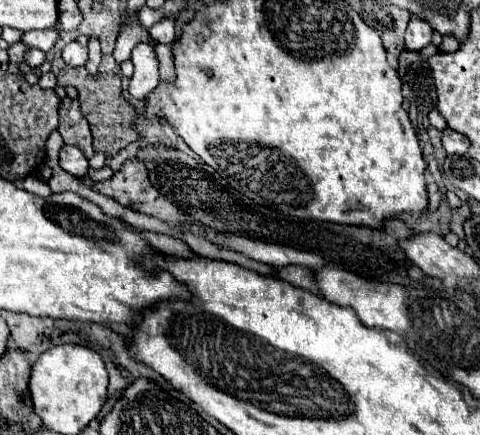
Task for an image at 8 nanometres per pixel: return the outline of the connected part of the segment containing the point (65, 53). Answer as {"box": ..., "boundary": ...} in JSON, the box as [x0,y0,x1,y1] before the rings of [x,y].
{"box":[62,42,88,66],"boundary":[[[70,42],[66,44],[66,48],[62,50],[62,58],[70,64],[70,66],[84,66],[88,60],[88,48],[82,46],[80,42]]]}

